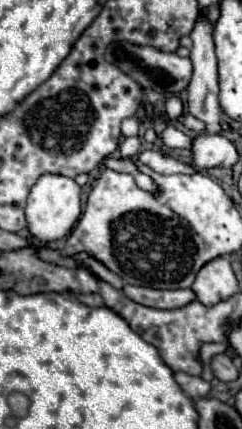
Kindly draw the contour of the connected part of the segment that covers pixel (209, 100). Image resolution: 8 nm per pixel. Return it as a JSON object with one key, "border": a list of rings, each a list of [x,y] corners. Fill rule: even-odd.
{"border":[[[199,16],[193,30],[191,30],[191,40],[193,40],[193,48],[191,48],[191,62],[193,62],[193,78],[189,82],[187,94],[187,108],[189,114],[203,120],[207,124],[207,134],[219,134],[221,132],[221,106],[217,100],[217,92],[219,92],[219,80],[217,80],[217,58],[215,58],[215,44],[213,44],[213,24],[209,22],[207,16]]]}

